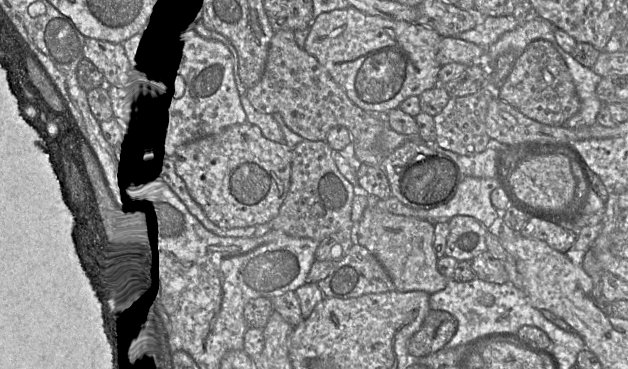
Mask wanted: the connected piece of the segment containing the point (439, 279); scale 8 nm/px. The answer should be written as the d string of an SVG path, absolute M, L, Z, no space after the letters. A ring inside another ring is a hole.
M377 200L369 204L355 228L355 242L371 252L390 276L399 292L425 291L429 294L443 290L448 279L437 270L437 256L433 248L434 224L413 217L395 215L377 207Z

